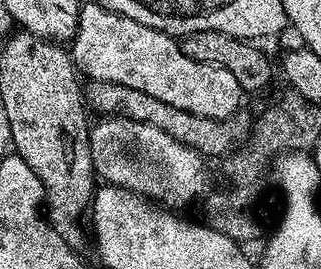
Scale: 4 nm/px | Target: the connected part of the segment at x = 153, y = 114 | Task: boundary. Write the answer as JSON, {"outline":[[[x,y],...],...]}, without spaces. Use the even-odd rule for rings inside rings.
{"outline":[[[98,79],[86,82],[83,87],[83,98],[90,112],[98,111],[101,117],[116,117],[143,121],[147,125],[155,125],[155,129],[163,129],[175,141],[195,149],[200,155],[210,160],[220,160],[240,148],[250,138],[254,116],[249,116],[245,109],[237,111],[226,119],[215,117],[199,117],[195,113],[187,113],[183,109],[175,109],[175,105],[167,105],[167,101],[159,101],[148,93],[139,93],[139,89],[127,89],[127,85],[115,85],[111,81]]]}

